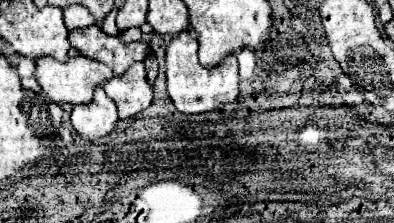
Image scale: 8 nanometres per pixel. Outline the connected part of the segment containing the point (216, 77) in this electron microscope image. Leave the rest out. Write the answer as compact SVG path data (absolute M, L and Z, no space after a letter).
M192 30L180 32L166 48L166 78L168 78L168 96L174 102L178 112L200 114L220 110L224 104L230 104L238 98L238 64L236 54L228 56L220 68L204 68L198 62L198 42Z

